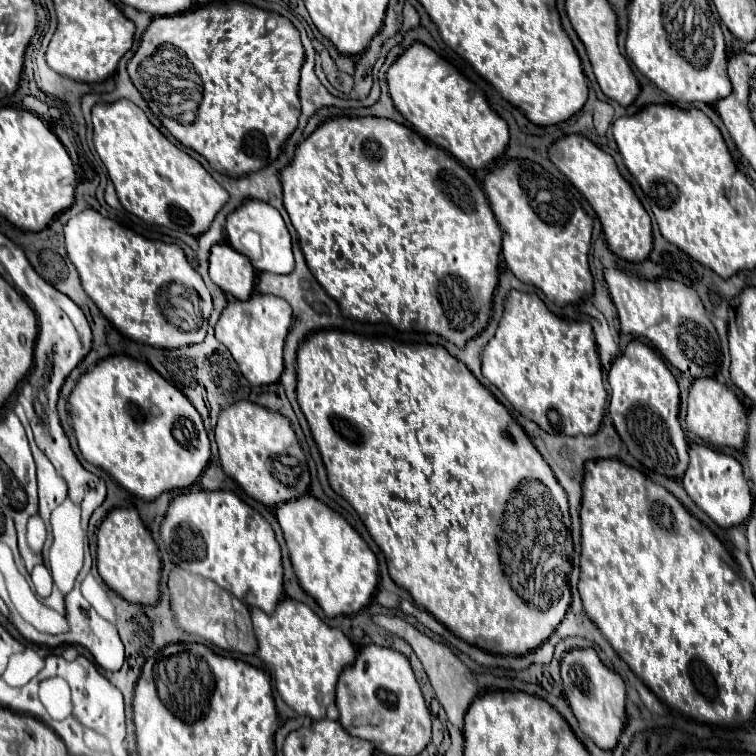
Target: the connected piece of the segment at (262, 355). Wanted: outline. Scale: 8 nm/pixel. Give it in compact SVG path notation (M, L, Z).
M253 293L249 301L233 299L227 303L215 325L215 337L229 349L243 377L251 385L271 385L279 381L285 369L283 347L291 327L291 319L293 319L293 311L285 299L275 295Z

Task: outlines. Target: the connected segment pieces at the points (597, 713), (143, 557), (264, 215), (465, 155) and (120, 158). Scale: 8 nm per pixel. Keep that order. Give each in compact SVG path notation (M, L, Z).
M573 649L561 659L561 677L565 699L569 701L581 731L599 747L613 749L619 741L621 729L625 725L625 697L627 689L623 679L601 663L595 649Z
M113 509L97 531L97 569L101 579L129 603L155 605L159 601L161 557L157 543L141 521L139 513L131 509Z
M245 201L239 209L235 209L229 217L227 217L227 225L225 225L225 231L227 231L227 239L229 239L229 245L233 249L239 251L239 241L241 237L247 233L247 231L255 231L259 237L261 237L261 257L257 261L253 261L253 267L257 271L269 271L269 273L281 273L281 275L287 275L293 271L293 253L291 253L291 235L285 227L285 221L281 217L281 213L277 213L275 207L267 205L267 203L261 203L261 201Z
M413 43L389 67L387 83L397 111L413 129L429 143L451 153L465 167L483 169L505 151L509 143L507 123L489 107L485 93L481 95L469 79L427 45Z
M115 101L115 103L101 103L93 107L93 143L95 149L103 161L103 165L107 167L109 179L115 185L117 197L121 201L121 205L137 215L139 219L143 219L149 225L161 225L161 227L169 227L175 231L183 231L189 235L201 235L209 229L211 221L215 219L215 215L221 211L221 207L227 203L229 195L227 191L203 169L203 165L199 161L195 161L193 157L189 157L187 153L183 153L181 149L177 149L149 119L147 115L133 105L131 101Z

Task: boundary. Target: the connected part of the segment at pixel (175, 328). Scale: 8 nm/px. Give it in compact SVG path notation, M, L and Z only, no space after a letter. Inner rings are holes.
M85 209L67 221L65 249L79 271L85 293L129 339L163 349L185 347L205 339L205 315L211 315L213 299L179 245L149 241L105 219L101 213Z

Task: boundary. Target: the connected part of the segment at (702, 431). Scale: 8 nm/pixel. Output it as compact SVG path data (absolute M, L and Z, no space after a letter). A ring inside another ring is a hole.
M695 379L689 389L687 399L687 417L685 417L687 429L701 437L705 443L715 447L731 447L731 449L743 449L745 447L745 433L747 433L747 415L735 393L719 383L717 379Z

